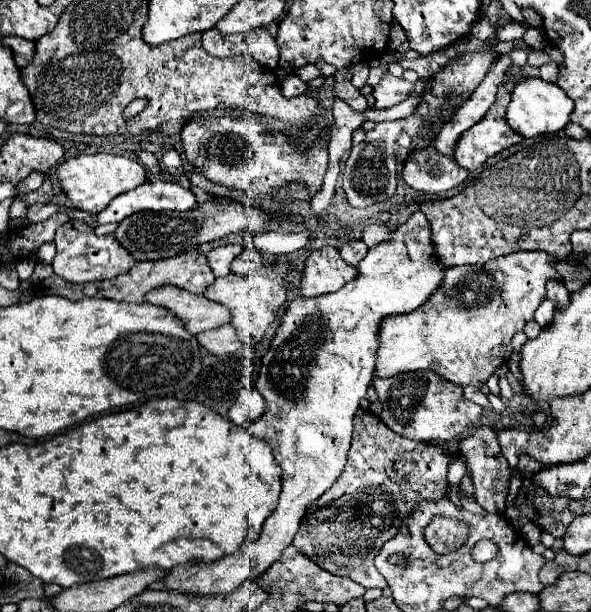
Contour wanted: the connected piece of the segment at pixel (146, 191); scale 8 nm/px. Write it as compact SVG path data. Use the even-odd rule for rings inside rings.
M144 183L128 193L122 193L120 197L116 197L116 201L112 201L112 205L108 205L108 209L104 209L104 213L96 215L96 223L104 225L104 223L120 223L124 217L138 213L138 211L188 211L196 205L196 195L190 189L184 189L176 183Z

